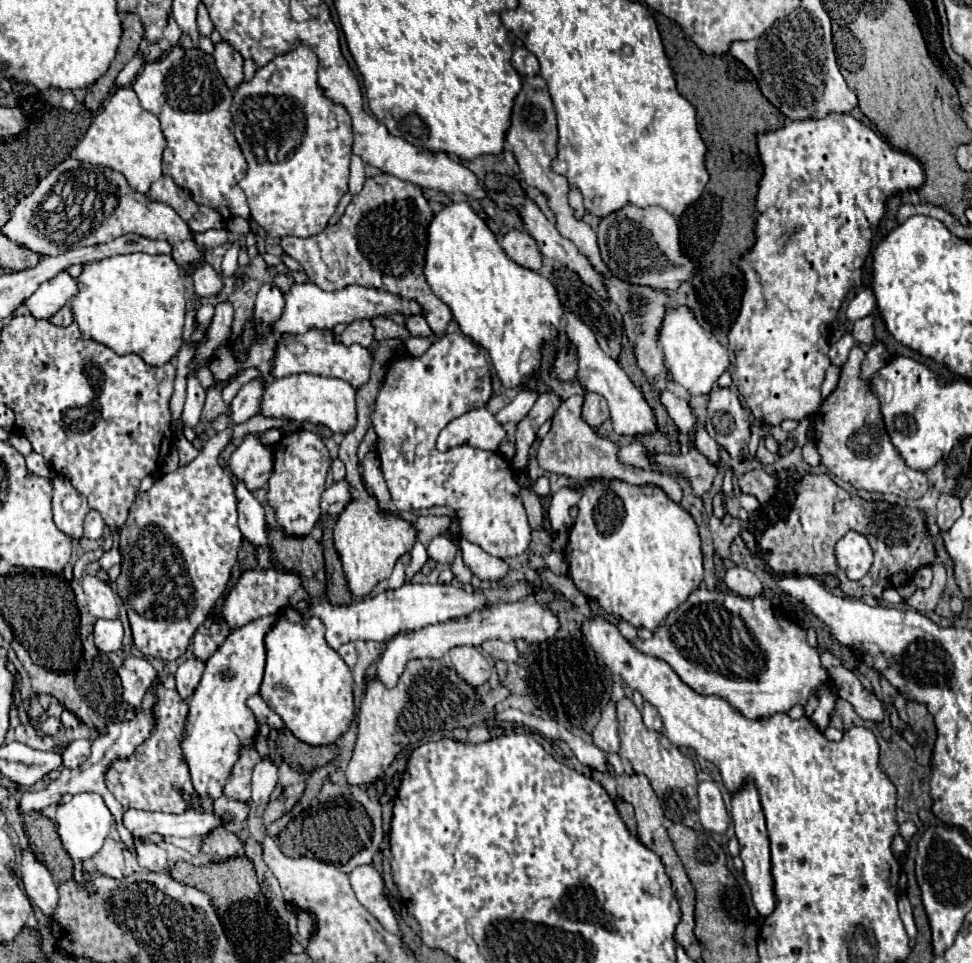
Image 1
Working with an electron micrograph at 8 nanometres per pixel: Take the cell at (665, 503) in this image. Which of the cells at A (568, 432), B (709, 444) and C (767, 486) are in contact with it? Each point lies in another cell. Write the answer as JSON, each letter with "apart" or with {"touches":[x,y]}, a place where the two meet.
{"A":{"touches":[634,484]},"B":"apart","C":"apart"}

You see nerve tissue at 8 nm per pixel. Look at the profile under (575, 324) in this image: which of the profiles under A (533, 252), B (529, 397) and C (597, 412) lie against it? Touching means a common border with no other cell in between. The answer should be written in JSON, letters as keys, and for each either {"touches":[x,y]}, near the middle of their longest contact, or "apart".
{"A":"apart","B":"apart","C":{"touches":[602,397]}}

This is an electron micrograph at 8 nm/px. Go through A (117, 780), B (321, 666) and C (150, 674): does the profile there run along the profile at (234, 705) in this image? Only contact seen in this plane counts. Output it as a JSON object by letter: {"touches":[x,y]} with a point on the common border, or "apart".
{"A":{"touches":[186,758]},"B":{"touches":[265,652]},"C":"apart"}

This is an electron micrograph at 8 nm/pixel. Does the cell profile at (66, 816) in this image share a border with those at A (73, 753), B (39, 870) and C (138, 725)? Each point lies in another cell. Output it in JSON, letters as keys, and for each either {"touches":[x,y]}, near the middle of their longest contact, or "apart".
{"A":"apart","B":"apart","C":{"touches":[104,803]}}

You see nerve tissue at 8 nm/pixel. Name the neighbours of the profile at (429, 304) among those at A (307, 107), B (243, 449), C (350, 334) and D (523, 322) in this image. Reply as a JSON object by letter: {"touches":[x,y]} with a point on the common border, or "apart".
{"A":{"touches":[305,237]},"B":"apart","C":"apart","D":{"touches":[424,270]}}

